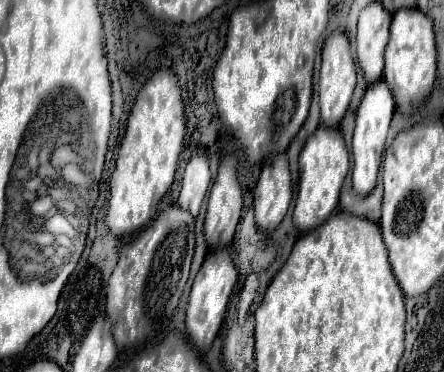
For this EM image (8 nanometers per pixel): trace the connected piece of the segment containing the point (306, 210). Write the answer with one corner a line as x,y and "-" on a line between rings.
319,126
317,132
307,138
299,156
299,172
301,176
299,176
297,202
293,210
293,224
299,232
309,232
321,226
337,210
339,190
349,172
349,152
337,128

